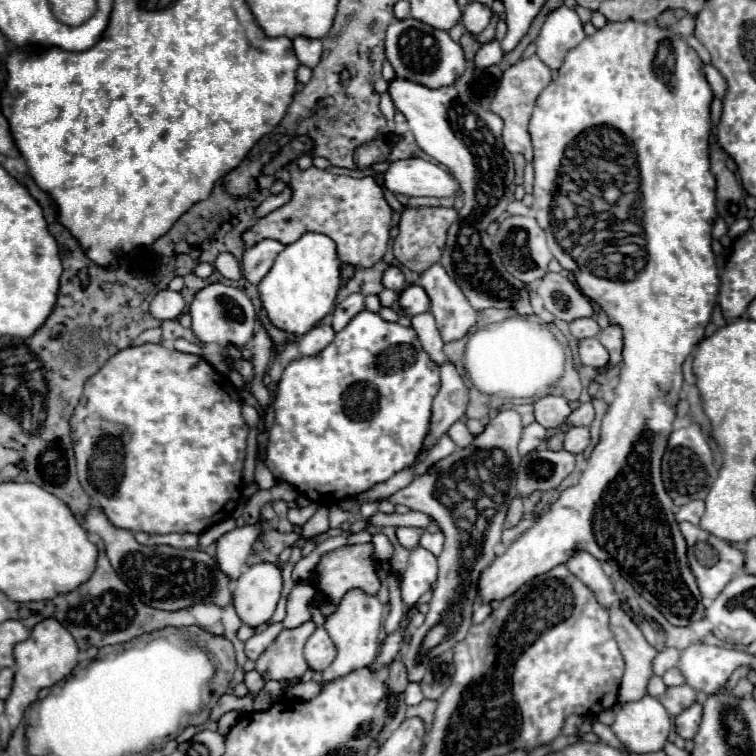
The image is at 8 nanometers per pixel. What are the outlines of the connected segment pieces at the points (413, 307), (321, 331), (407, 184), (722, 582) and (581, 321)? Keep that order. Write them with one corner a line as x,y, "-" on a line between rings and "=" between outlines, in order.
408,286
400,292
400,298
398,298
402,310
408,314
408,316
414,316
414,314
422,314
428,310
428,296
426,292
422,290
422,286
=
318,324
310,332
306,332
304,336
300,336
298,348
300,348
300,352
304,356
314,356
314,354
322,352
334,340
334,336
336,336
336,332
334,332
332,326
=
408,158
390,162
384,170
384,190
404,196
452,196
460,194
454,176
444,172
438,164
422,158
=
680,522
680,532
688,544
688,564
696,576
696,584
704,598
714,600
720,594
720,590
734,578
734,574
742,570
744,554
740,550
736,550
734,546
730,546
728,542
718,540
716,536
712,536
710,532
706,532
694,524
=
576,318
568,326
570,326
572,336
576,338
594,338
600,334
600,328
594,318

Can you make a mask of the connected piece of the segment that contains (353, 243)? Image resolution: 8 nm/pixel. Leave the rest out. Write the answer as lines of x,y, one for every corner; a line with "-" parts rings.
310,166
300,174
294,174
290,180
294,196
288,204
272,210
264,218
258,218
256,224
242,234
246,248
252,248
260,240
278,240
282,244
296,242
306,232
326,234
336,242
338,260
354,268
372,268
382,260
392,228
392,208
386,204
382,186
374,178
352,178
348,174
334,174
330,170
318,170

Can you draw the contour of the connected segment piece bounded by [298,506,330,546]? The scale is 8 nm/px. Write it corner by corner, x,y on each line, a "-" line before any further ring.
320,506
316,510
316,514
304,524
304,530
302,530
302,540
298,540
298,546
304,546
306,538
310,536
316,536
316,534
322,534
326,532
330,526
328,526
328,508
326,506

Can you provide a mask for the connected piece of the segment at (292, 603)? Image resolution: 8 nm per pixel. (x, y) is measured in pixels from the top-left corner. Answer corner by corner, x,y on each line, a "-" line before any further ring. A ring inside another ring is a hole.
300,582
292,588
292,592
288,594
288,602
286,602
286,618
284,618
286,628
296,628
298,624
308,620
306,604
310,602
314,594
316,594
316,588
308,582

